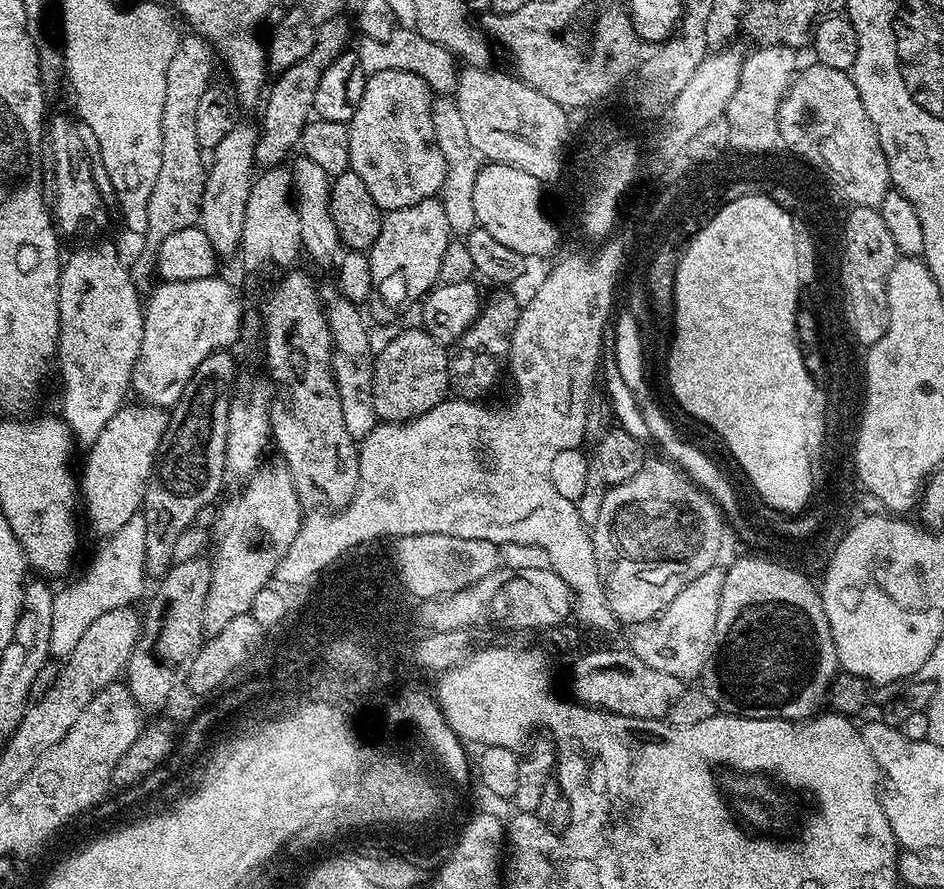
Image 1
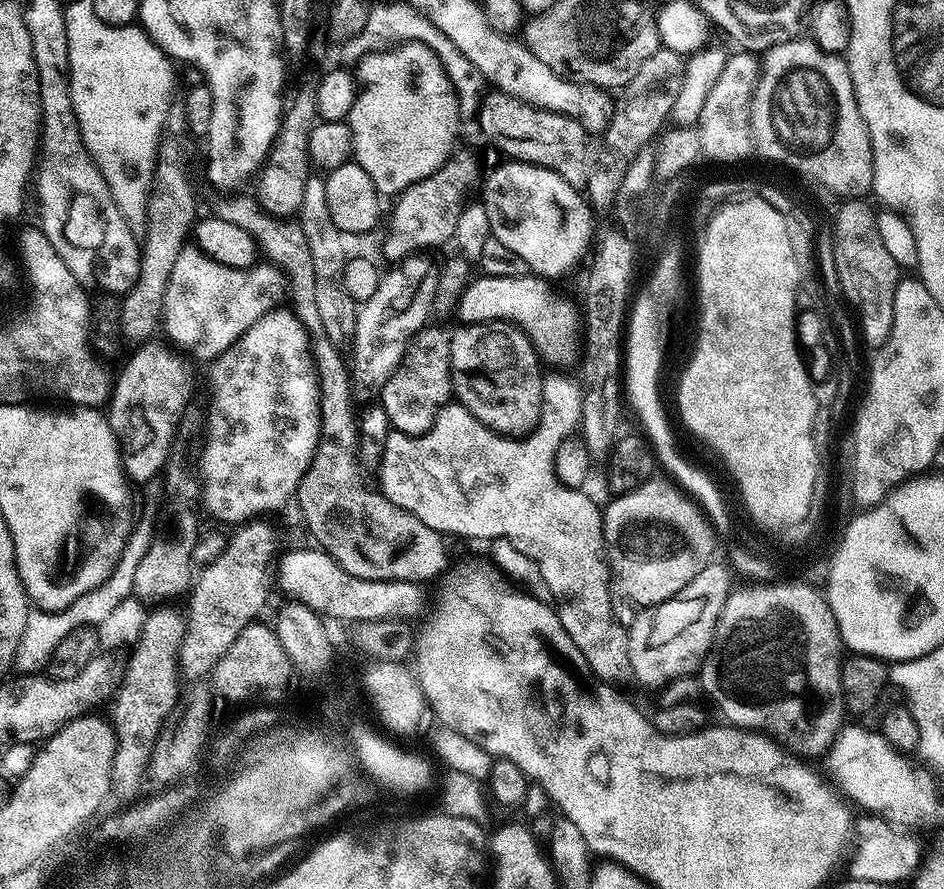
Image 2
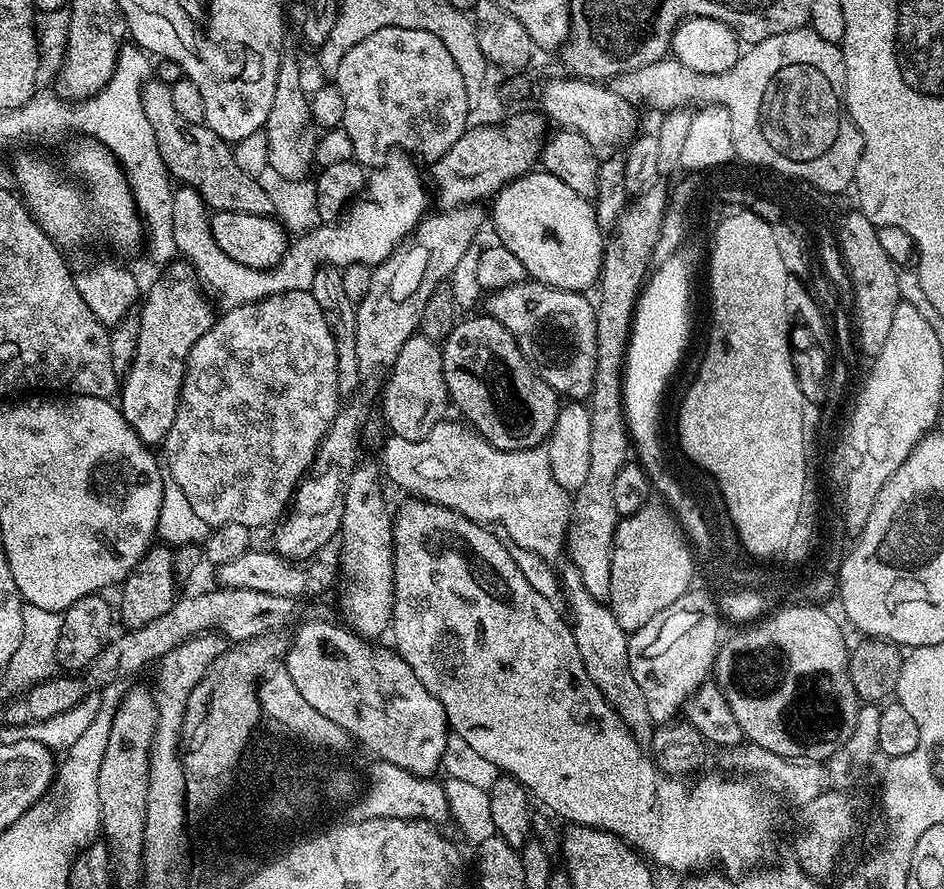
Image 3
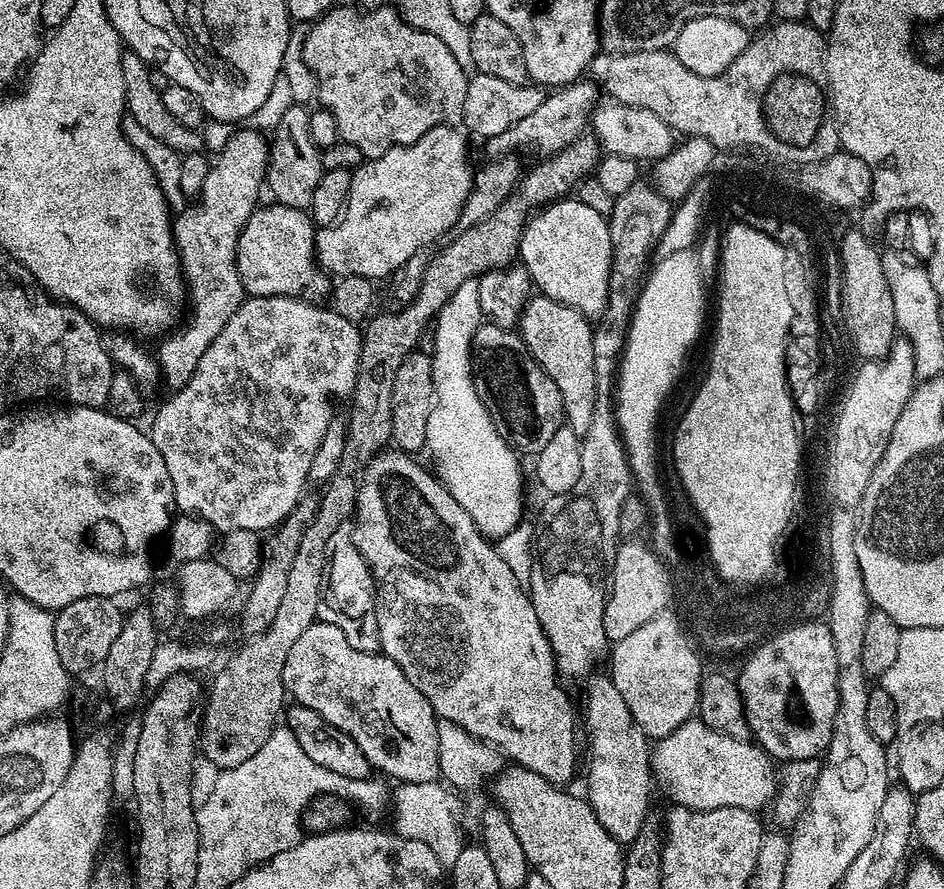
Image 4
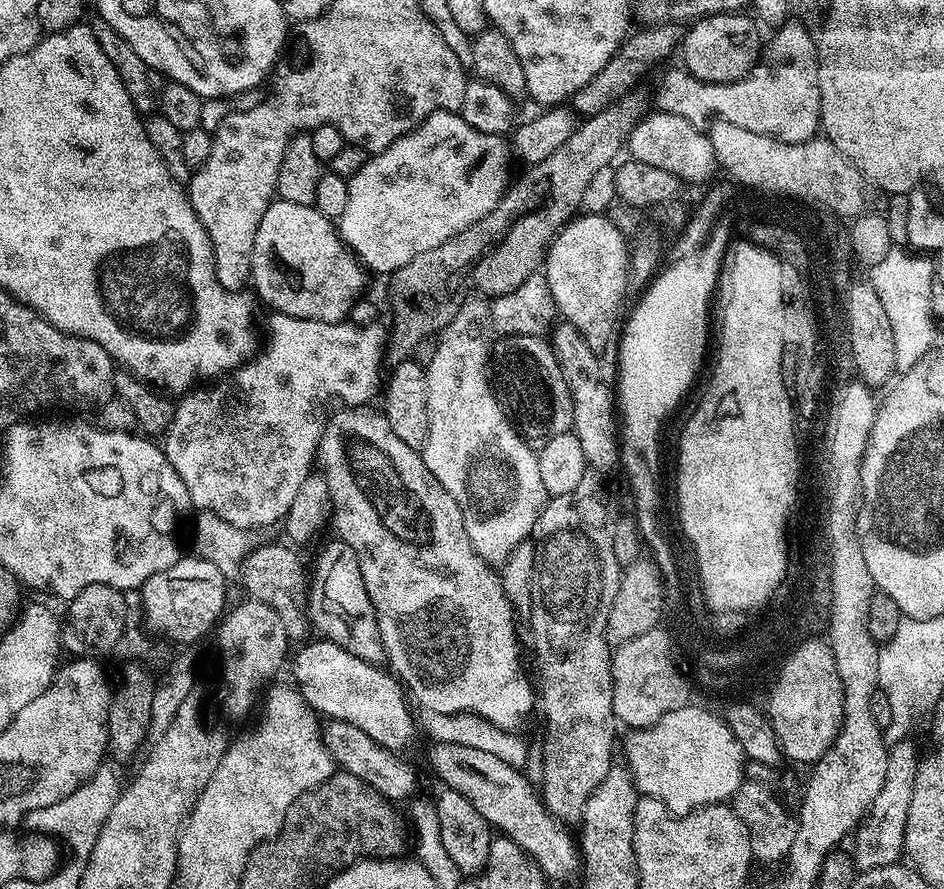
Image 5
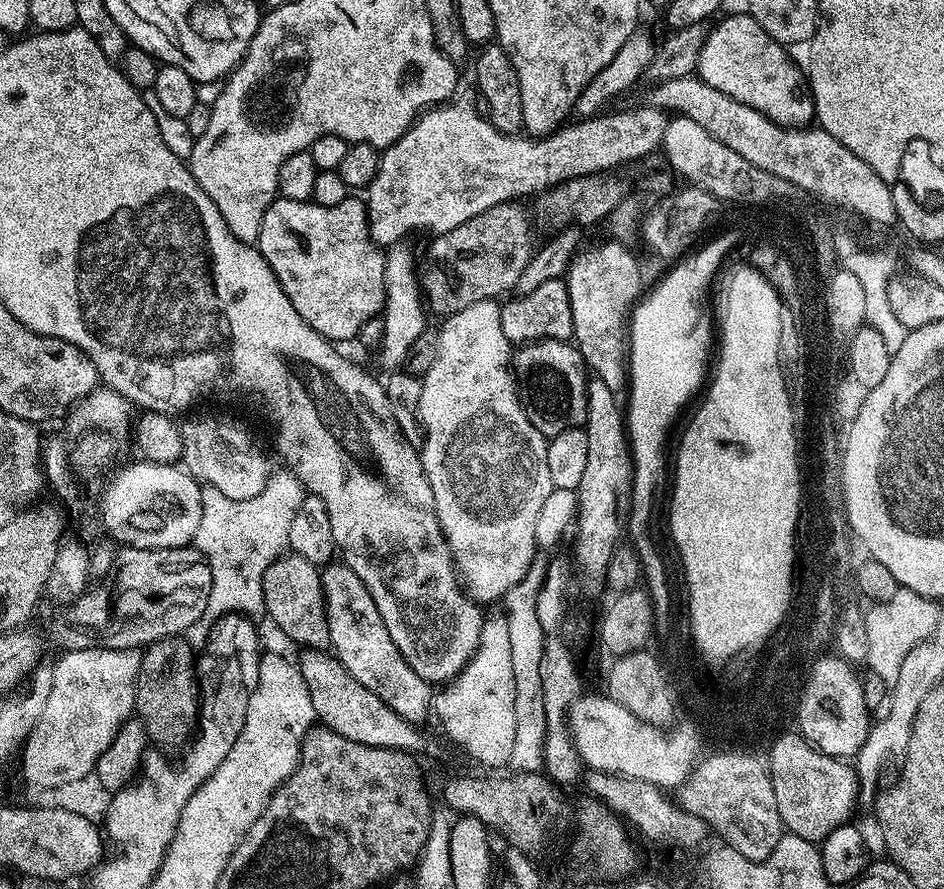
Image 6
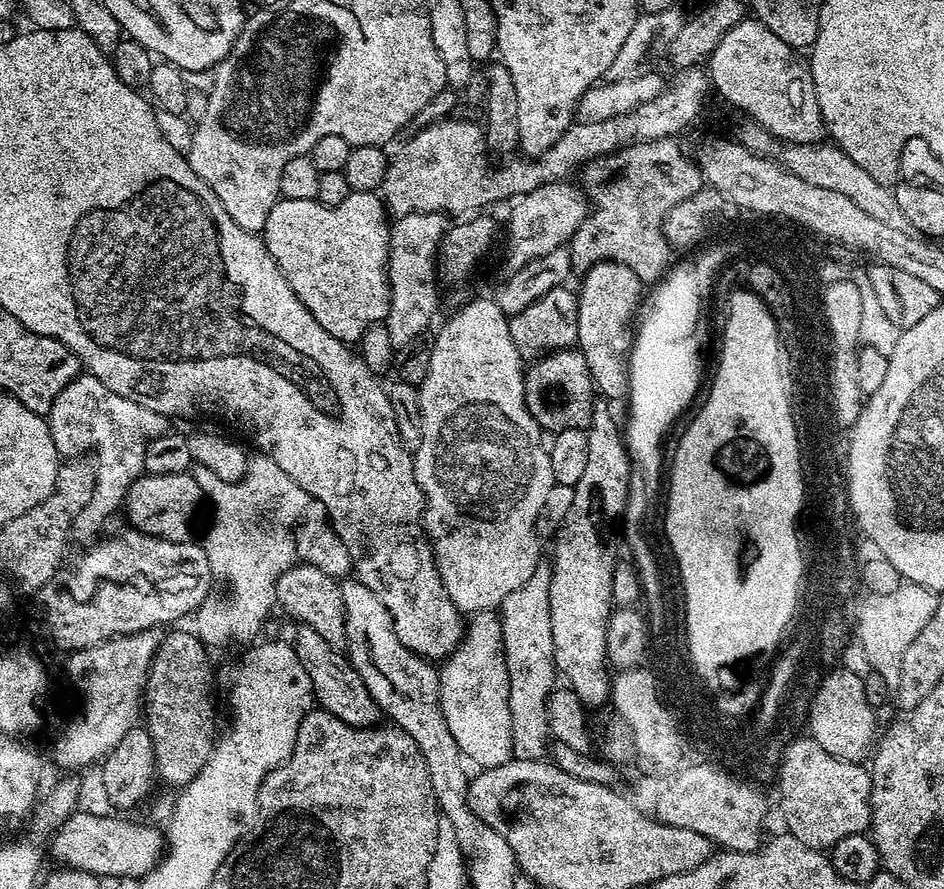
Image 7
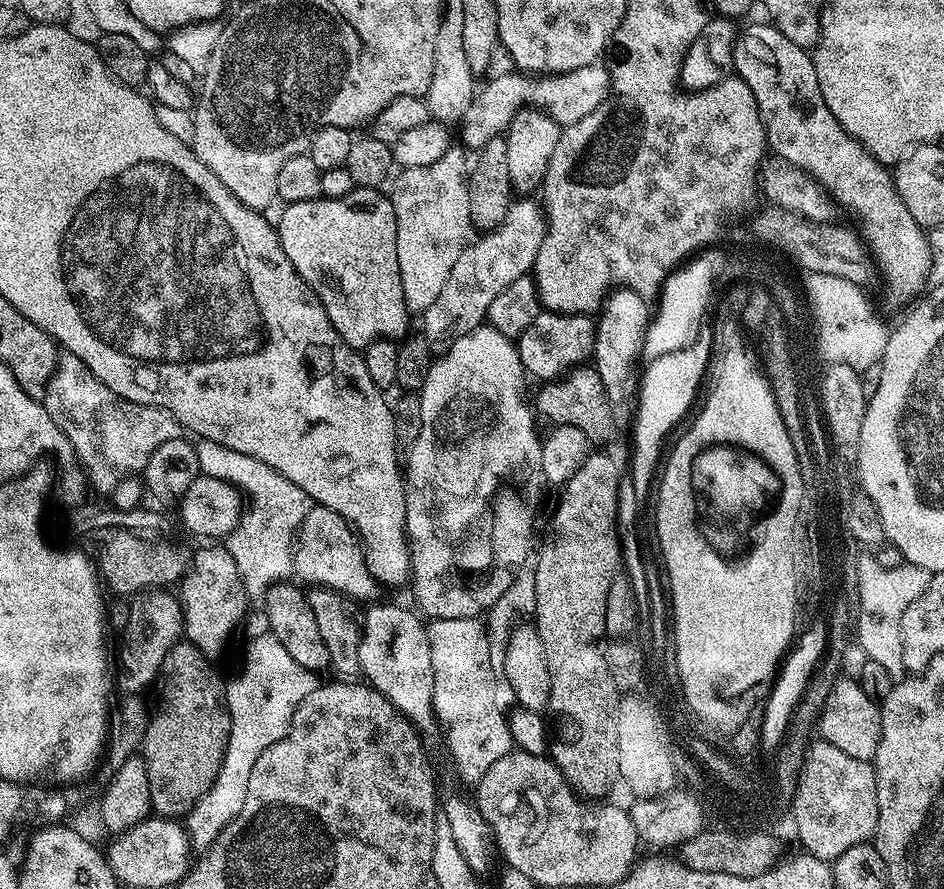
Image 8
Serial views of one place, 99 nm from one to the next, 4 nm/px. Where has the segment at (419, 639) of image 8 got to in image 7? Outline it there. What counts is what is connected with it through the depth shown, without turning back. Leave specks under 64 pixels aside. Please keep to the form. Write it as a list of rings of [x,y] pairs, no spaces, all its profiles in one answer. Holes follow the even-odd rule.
[[[348,578],[340,584],[340,594],[342,602],[344,603],[344,621],[346,622],[346,638],[344,644],[346,645],[346,655],[352,661],[352,668],[362,678],[362,682],[366,686],[366,690],[374,698],[377,708],[385,717],[389,716],[391,723],[397,728],[401,728],[406,734],[410,734],[410,738],[414,738],[414,742],[418,746],[418,750],[422,750],[422,754],[426,758],[426,770],[430,770],[430,786],[432,788],[468,788],[468,781],[470,779],[470,772],[464,769],[465,761],[462,759],[460,747],[454,742],[454,734],[450,734],[450,726],[446,726],[446,718],[442,714],[442,706],[440,705],[440,673],[429,661],[425,660],[423,656],[419,656],[417,652],[411,650],[403,644],[398,638],[398,634],[394,631],[394,622],[392,615],[386,610],[386,606],[382,606],[382,602],[378,602],[378,598],[374,593],[361,584],[355,578]]]

